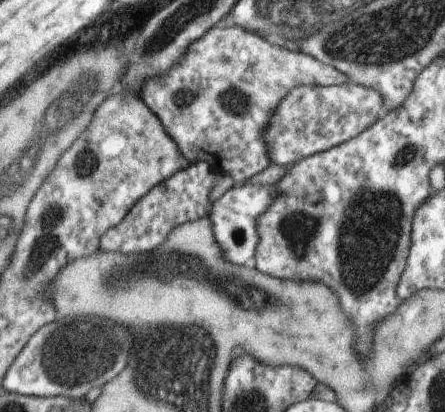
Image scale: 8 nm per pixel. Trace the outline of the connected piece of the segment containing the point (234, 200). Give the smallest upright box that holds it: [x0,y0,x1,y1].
[207,185,274,266]

